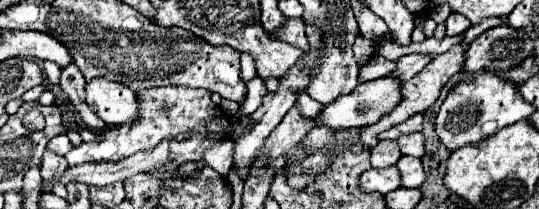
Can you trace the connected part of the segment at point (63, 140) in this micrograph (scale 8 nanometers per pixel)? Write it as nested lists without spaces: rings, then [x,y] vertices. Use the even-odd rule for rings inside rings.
[[[57,135],[57,137],[53,137],[53,139],[49,141],[47,149],[55,151],[55,153],[59,153],[59,155],[65,155],[67,151],[71,151],[71,149],[73,149],[73,143],[69,141],[69,137],[67,137],[67,135]]]

